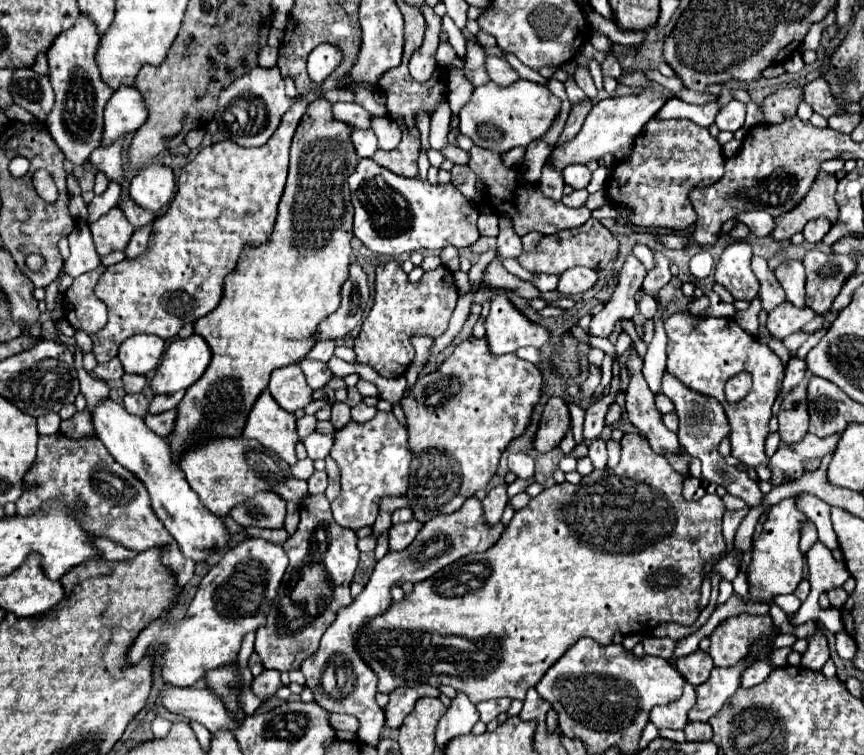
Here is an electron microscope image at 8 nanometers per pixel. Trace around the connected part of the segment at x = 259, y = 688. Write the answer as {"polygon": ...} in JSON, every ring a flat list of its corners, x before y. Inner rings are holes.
{"polygon":[[263,670,251,684,251,690,261,696,263,700,271,698,279,688,281,688,281,678,279,678,279,672,277,670]]}

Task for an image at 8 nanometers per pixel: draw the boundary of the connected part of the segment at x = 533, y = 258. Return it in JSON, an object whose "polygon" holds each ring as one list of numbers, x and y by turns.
{"polygon":[[589,218,583,226,561,230,549,236,543,236,535,250,523,252,517,260,529,272,543,272,543,274,561,274,573,266,589,266,595,270,603,270,611,260,619,256,619,242,613,234,595,218]]}

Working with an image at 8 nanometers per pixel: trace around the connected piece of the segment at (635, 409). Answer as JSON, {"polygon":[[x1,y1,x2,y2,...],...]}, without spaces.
{"polygon":[[631,350,625,356,625,366,629,370,629,386,625,392,625,412,629,422,645,436,657,454,683,454,679,448,679,440,675,432,669,432,661,424,661,412,655,408,653,392,649,390,643,378,643,358]]}

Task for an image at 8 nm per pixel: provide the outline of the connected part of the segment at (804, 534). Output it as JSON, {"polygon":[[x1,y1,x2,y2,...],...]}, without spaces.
{"polygon":[[805,522,801,528,801,536,799,541,799,550,805,554,809,552,809,548,818,540,817,529,811,522]]}

